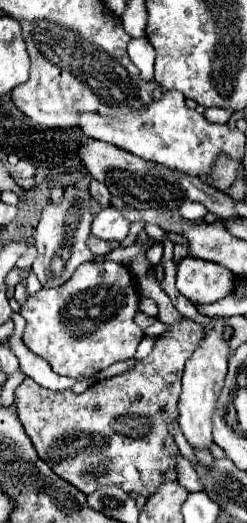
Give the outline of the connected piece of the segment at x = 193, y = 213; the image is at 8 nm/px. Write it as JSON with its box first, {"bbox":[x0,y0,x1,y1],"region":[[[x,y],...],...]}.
{"bbox":[177,201,207,221],"region":[[[183,201],[177,211],[189,221],[197,221],[199,217],[205,217],[205,213],[207,213],[207,209],[201,203],[193,203],[193,201]]]}

